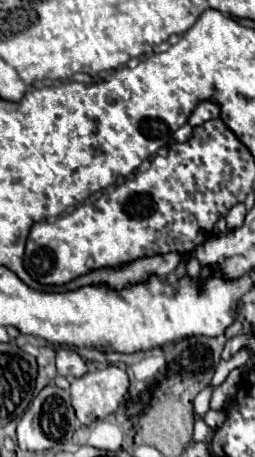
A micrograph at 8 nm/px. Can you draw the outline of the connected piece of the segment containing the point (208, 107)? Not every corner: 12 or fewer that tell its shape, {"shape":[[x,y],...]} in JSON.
{"shape":[[202,102],[192,112],[188,124],[202,126],[220,116],[220,106]]}

